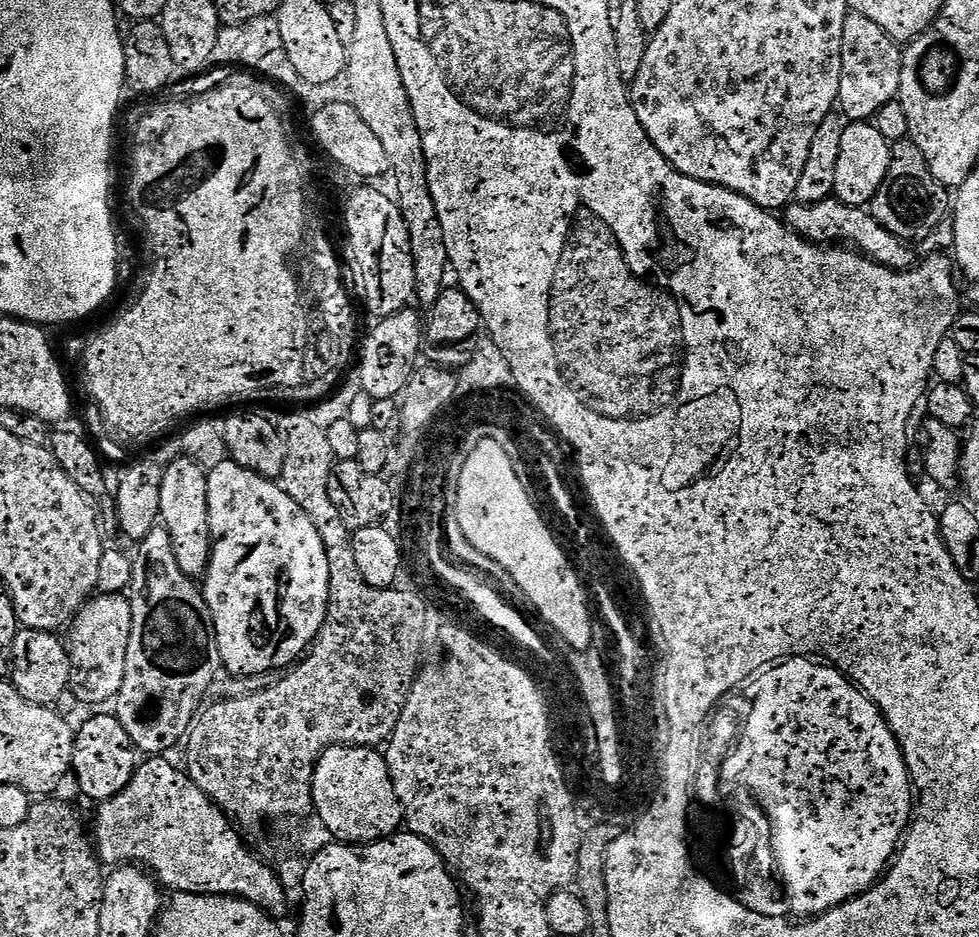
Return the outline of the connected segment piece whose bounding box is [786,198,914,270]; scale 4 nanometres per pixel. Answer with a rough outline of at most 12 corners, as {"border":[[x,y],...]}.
{"border":[[838,199],[789,203],[803,240],[843,242],[893,270],[913,267],[907,243],[871,211]]}

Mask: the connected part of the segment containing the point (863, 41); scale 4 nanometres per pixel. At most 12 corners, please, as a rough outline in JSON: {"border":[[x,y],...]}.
{"border":[[870,18],[838,41],[838,112],[868,122],[897,99],[900,54]]}

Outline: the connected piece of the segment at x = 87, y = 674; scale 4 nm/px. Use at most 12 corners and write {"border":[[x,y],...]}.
{"border":[[121,593],[95,595],[68,630],[72,694],[115,699],[132,633]]}

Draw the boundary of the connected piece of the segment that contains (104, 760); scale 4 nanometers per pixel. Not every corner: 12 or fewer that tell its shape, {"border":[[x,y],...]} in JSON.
{"border":[[115,714],[76,732],[71,775],[94,802],[134,778],[138,753]]}

